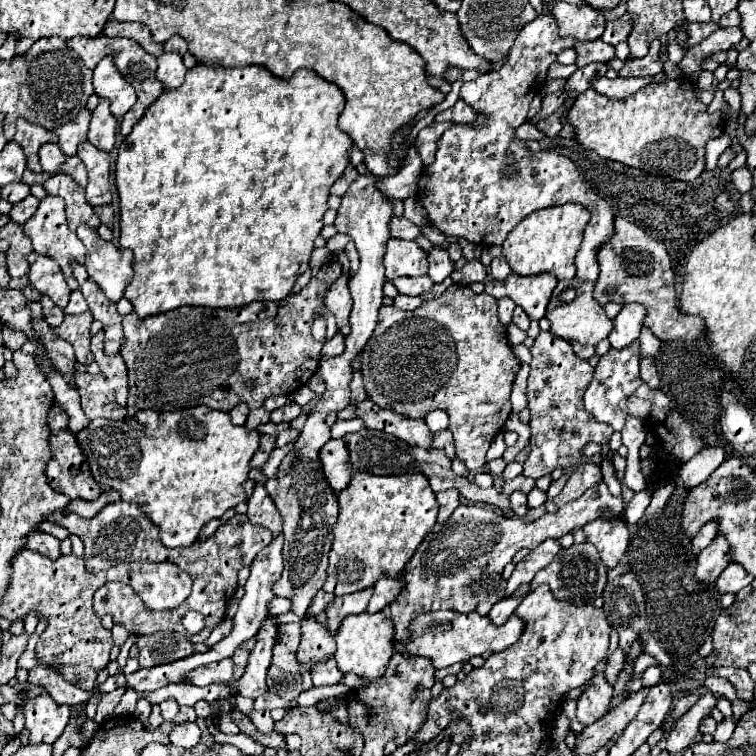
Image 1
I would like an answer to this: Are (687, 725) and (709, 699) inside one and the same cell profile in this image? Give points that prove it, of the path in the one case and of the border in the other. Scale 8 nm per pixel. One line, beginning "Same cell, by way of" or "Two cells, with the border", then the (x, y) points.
Same cell, by way of (699, 711)

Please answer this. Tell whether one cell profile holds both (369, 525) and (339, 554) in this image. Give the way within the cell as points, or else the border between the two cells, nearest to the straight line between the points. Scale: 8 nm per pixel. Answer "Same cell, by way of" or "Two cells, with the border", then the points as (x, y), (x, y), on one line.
Same cell, by way of (356, 541)

